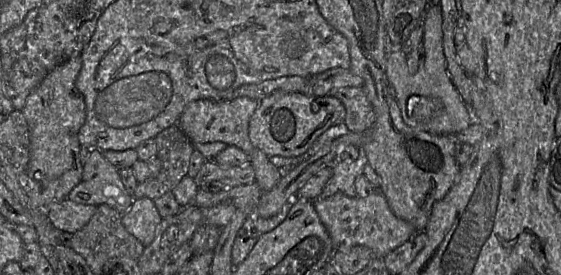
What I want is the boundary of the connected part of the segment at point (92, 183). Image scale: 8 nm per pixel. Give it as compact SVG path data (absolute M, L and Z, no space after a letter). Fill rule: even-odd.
M95 149L84 161L81 181L70 191L67 198L86 205L107 204L122 215L129 210L135 197L127 192L119 171L104 157L101 150Z

